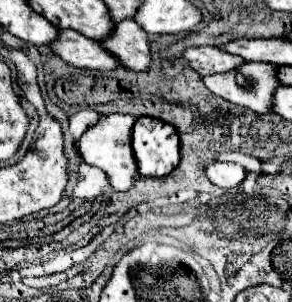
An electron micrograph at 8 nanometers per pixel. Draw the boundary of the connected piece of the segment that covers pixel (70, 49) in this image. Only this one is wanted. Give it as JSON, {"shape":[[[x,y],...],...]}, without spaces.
{"shape":[[[61,29],[59,41],[51,45],[51,49],[69,65],[81,67],[81,69],[99,69],[99,71],[111,71],[123,67],[117,57],[111,57],[111,51],[107,51],[99,41],[91,41],[71,29]]]}

